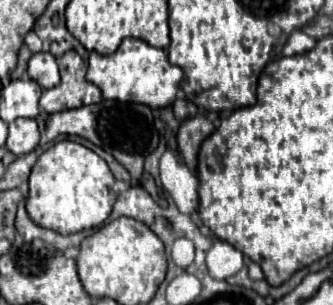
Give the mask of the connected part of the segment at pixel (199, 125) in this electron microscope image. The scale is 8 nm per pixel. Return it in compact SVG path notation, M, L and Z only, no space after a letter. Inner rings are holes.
M196 116L196 118L186 118L180 124L178 130L178 150L188 168L196 174L196 164L198 164L198 150L200 144L214 132L212 122L206 116Z

